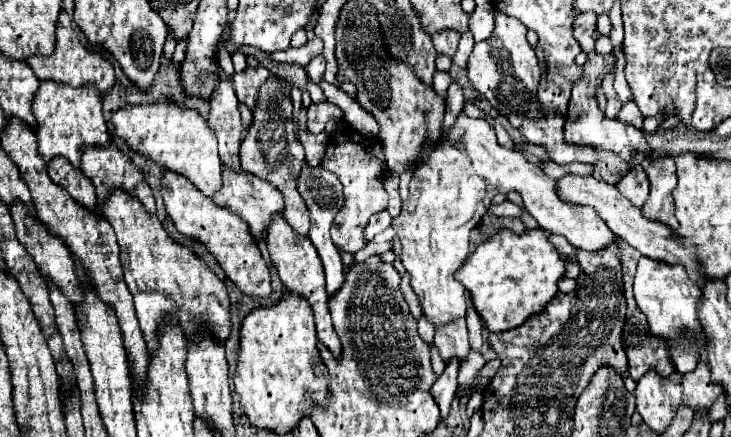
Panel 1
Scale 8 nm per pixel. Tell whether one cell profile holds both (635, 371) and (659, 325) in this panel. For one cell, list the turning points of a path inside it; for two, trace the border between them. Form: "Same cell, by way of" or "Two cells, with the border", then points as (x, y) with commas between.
Two cells, with the border (638, 311), (645, 316), (649, 336), (665, 341), (670, 361), (675, 369), (675, 375)

